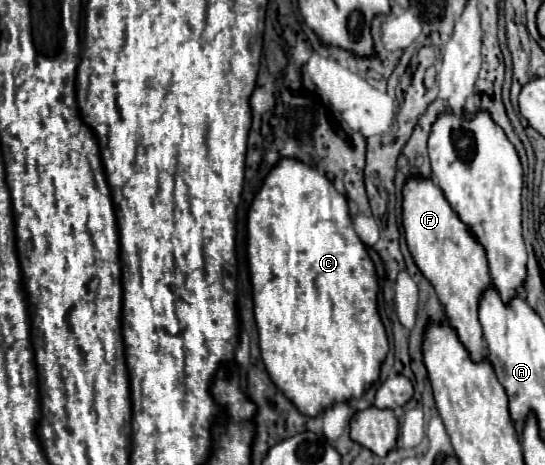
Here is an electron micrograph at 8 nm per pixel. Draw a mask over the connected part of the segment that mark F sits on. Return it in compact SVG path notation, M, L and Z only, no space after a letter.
M409 182L409 186L405 186L403 228L415 264L433 284L445 308L447 324L455 330L471 360L481 362L485 358L485 348L477 312L483 292L491 286L485 250L481 250L481 246L477 246L477 238L473 238L473 234L461 226L461 220L457 214L453 214L443 192L433 182Z

